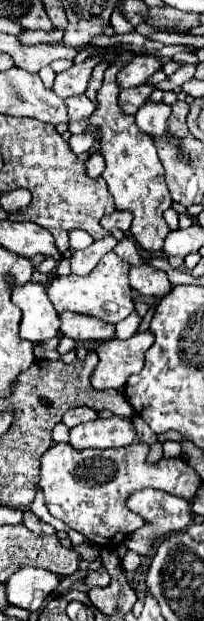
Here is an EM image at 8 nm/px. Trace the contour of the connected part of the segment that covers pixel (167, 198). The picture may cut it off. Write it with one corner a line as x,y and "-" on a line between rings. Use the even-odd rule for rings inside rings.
115,50
113,54
117,58
113,58
109,68
105,70
103,86
97,92
97,108
93,112
93,118
89,118
89,126
101,128
101,154
105,158
105,172
101,176
105,178
109,192
115,198
117,210
129,210
133,214
131,236
135,238
135,242
145,250
161,250
163,240
169,234
163,212
171,206
173,198
165,184
165,170
157,156
153,138
137,130
135,118
131,114
125,114
119,106
121,86
117,82
117,74
129,64
129,60
133,60
135,54
131,50

